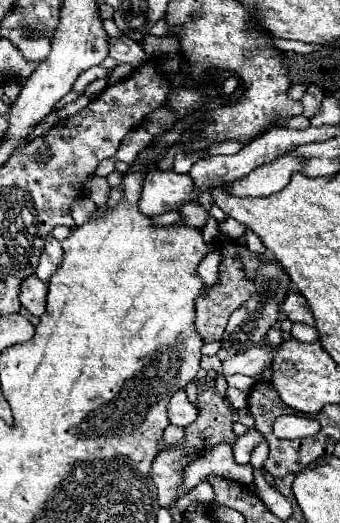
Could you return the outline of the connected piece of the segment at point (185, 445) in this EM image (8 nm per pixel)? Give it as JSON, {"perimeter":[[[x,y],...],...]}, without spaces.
{"perimeter":[[[205,383],[205,389],[201,389],[197,395],[197,407],[199,407],[197,421],[183,429],[185,441],[181,445],[173,445],[173,447],[163,449],[153,461],[151,477],[157,485],[161,507],[167,507],[169,503],[177,501],[179,487],[183,485],[183,471],[191,461],[195,461],[197,457],[203,457],[205,453],[209,453],[219,443],[231,443],[233,445],[237,439],[237,435],[233,433],[233,413],[229,409],[229,405],[215,393],[215,383]]]}

